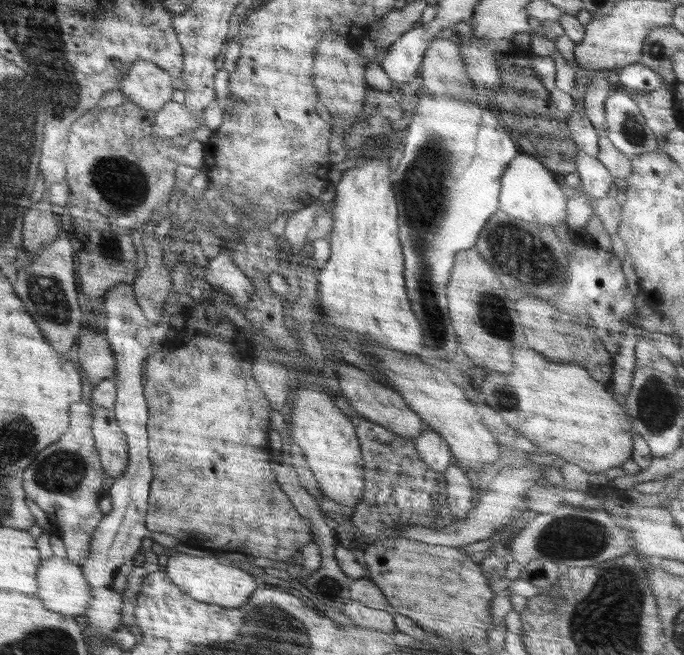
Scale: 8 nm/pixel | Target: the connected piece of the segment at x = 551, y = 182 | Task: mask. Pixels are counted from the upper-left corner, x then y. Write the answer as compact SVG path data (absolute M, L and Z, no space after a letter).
M519 152L508 163L500 184L500 211L526 222L537 222L551 227L565 222L568 200L560 187L559 176L532 155Z

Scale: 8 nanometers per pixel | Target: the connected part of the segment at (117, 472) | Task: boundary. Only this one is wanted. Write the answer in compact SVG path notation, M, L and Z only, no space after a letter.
M94 405L91 431L103 472L116 480L122 478L127 465L127 444L124 431L119 427L113 409Z

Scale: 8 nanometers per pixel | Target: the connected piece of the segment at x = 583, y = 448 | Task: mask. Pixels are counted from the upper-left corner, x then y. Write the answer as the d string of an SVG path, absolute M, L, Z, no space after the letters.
M527 347L515 348L511 357L514 368L510 374L488 370L480 385L489 410L496 410L534 446L558 454L585 472L608 471L631 458L635 438L631 419L612 398L610 388L596 382L583 366L551 361Z

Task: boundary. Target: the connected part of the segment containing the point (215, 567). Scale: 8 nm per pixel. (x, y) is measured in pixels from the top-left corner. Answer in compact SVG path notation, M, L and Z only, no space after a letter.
M194 554L169 557L165 572L167 577L188 596L198 602L220 605L225 608L242 606L250 595L262 585L258 578L239 567L221 564L216 558L198 558Z

